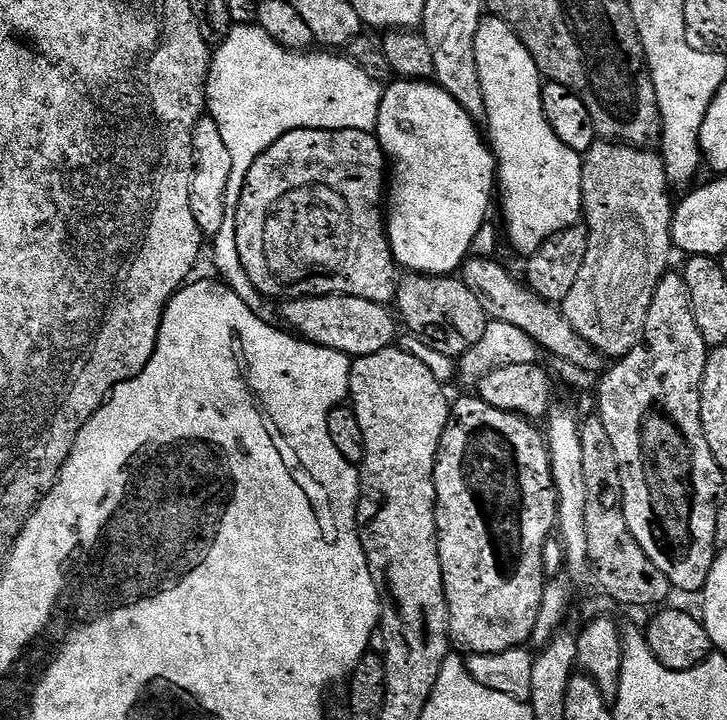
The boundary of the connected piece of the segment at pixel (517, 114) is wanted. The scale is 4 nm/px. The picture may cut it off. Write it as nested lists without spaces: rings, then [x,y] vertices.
[[[494,15],[480,21],[478,34],[474,38],[474,58],[478,62],[478,78],[482,82],[484,116],[488,120],[486,136],[490,141],[492,155],[496,158],[498,173],[498,208],[504,215],[503,231],[508,231],[508,240],[523,254],[540,249],[554,234],[581,223],[584,199],[582,198],[581,153],[570,150],[546,122],[542,110],[542,77],[530,50],[522,46],[518,34]]]

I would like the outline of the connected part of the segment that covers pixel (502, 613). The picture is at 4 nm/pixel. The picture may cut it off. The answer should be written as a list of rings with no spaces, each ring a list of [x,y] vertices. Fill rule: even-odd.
[[[479,395],[464,396],[451,405],[448,414],[448,425],[442,434],[442,442],[434,470],[436,487],[436,537],[438,554],[442,562],[442,582],[448,603],[448,638],[451,647],[457,653],[473,656],[474,654],[502,654],[511,648],[525,647],[533,639],[540,607],[544,601],[546,573],[544,570],[544,547],[556,528],[556,487],[552,477],[552,463],[548,457],[548,442],[543,431],[535,423],[506,410],[490,406]]]

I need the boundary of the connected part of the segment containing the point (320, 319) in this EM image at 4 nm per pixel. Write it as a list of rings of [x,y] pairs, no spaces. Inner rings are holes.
[[[301,296],[283,305],[282,320],[295,335],[351,358],[378,354],[398,340],[397,313],[391,307],[357,296]]]

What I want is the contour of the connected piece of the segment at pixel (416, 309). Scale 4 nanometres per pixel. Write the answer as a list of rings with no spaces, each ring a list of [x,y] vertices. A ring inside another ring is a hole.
[[[404,274],[396,285],[395,307],[399,319],[411,335],[416,336],[431,350],[449,358],[462,357],[472,346],[482,339],[489,322],[482,310],[482,302],[466,290],[463,280],[455,275],[426,276],[423,274]]]

